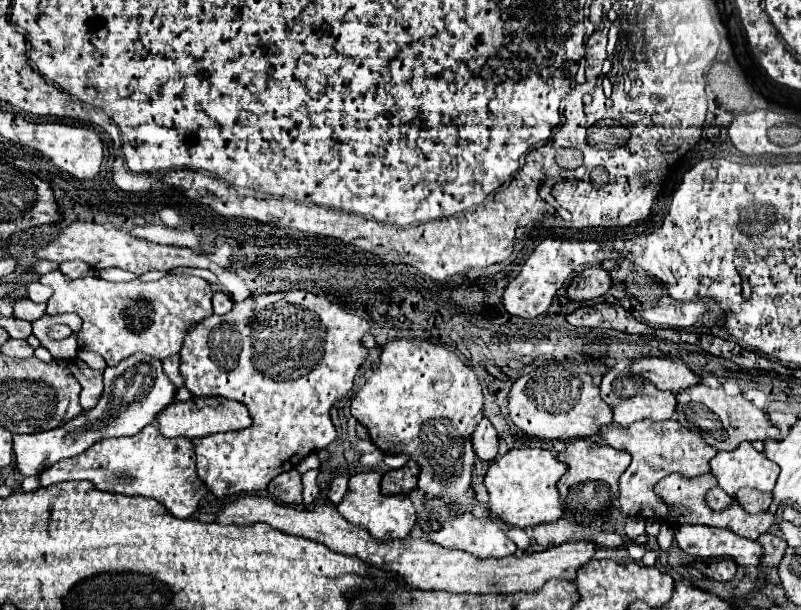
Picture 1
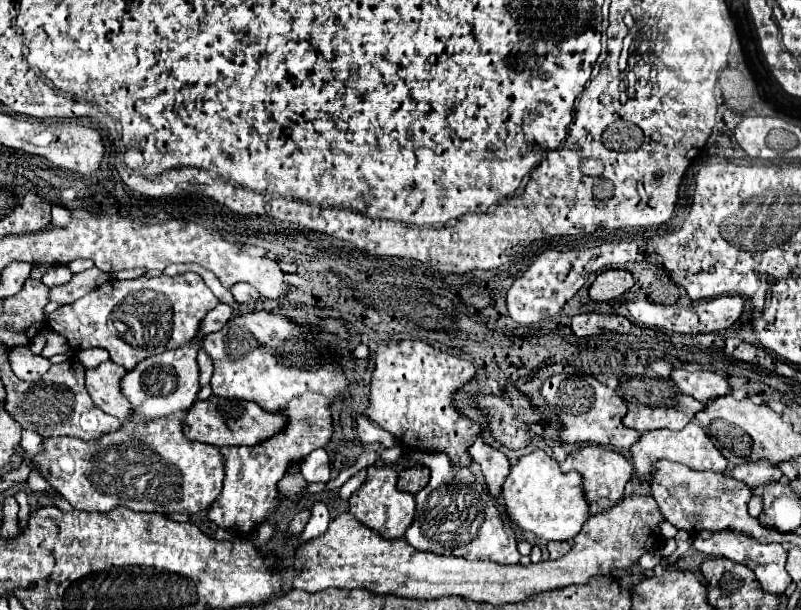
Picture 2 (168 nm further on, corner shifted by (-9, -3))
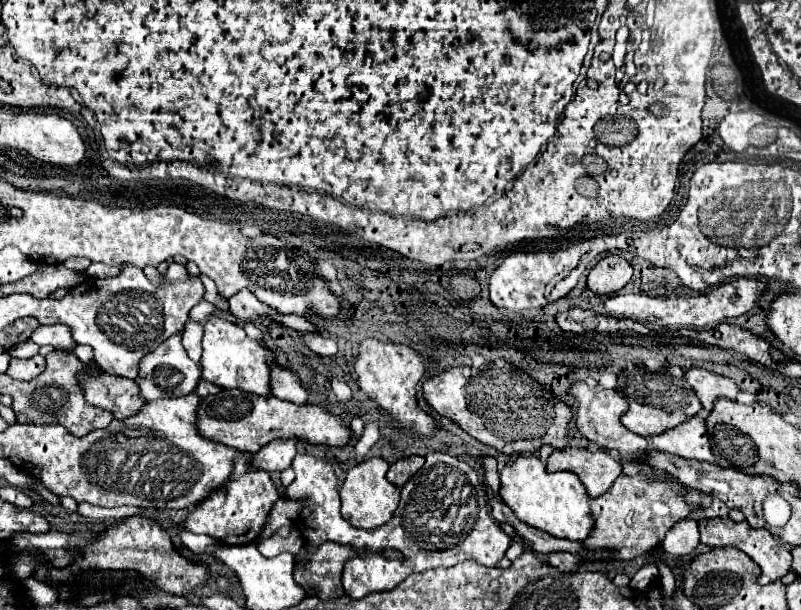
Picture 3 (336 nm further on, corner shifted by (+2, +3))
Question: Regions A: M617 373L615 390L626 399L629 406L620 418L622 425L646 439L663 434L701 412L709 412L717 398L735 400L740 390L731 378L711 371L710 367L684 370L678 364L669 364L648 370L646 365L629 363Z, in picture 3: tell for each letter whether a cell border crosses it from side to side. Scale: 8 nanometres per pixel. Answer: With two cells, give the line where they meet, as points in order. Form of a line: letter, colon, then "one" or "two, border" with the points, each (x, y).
A: two, border (685, 370), (682, 378), (701, 403), (702, 411)

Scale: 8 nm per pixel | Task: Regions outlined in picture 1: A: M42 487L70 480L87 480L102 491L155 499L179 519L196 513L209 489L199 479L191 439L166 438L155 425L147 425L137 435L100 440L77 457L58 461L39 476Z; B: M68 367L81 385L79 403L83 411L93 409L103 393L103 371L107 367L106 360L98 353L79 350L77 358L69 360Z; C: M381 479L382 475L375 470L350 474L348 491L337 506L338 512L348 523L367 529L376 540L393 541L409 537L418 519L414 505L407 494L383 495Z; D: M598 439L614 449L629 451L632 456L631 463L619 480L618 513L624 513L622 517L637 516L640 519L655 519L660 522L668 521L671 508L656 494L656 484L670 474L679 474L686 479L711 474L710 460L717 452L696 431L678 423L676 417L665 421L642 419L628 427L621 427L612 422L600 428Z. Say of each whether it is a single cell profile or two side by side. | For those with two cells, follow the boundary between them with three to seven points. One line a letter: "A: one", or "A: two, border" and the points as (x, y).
A: one
B: two, border (77, 358), (81, 358), (91, 368), (102, 371)
C: one
D: one

